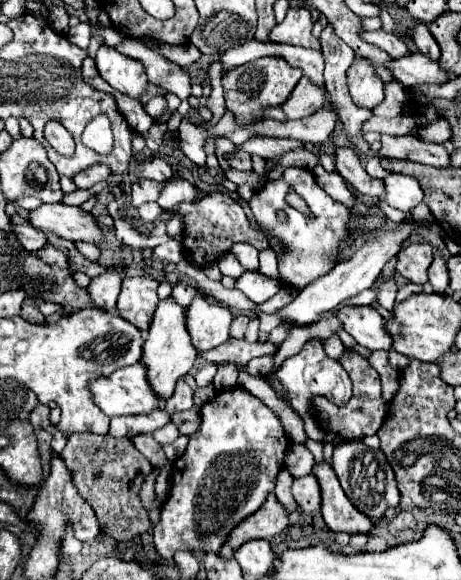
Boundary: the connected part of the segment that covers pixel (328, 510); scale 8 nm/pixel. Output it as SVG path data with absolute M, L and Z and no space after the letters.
M315 462L313 470L315 478L319 478L321 488L321 516L325 524L333 532L369 532L373 528L373 520L369 520L365 514L361 514L351 500L345 496L337 474L333 472L333 466L329 462Z

